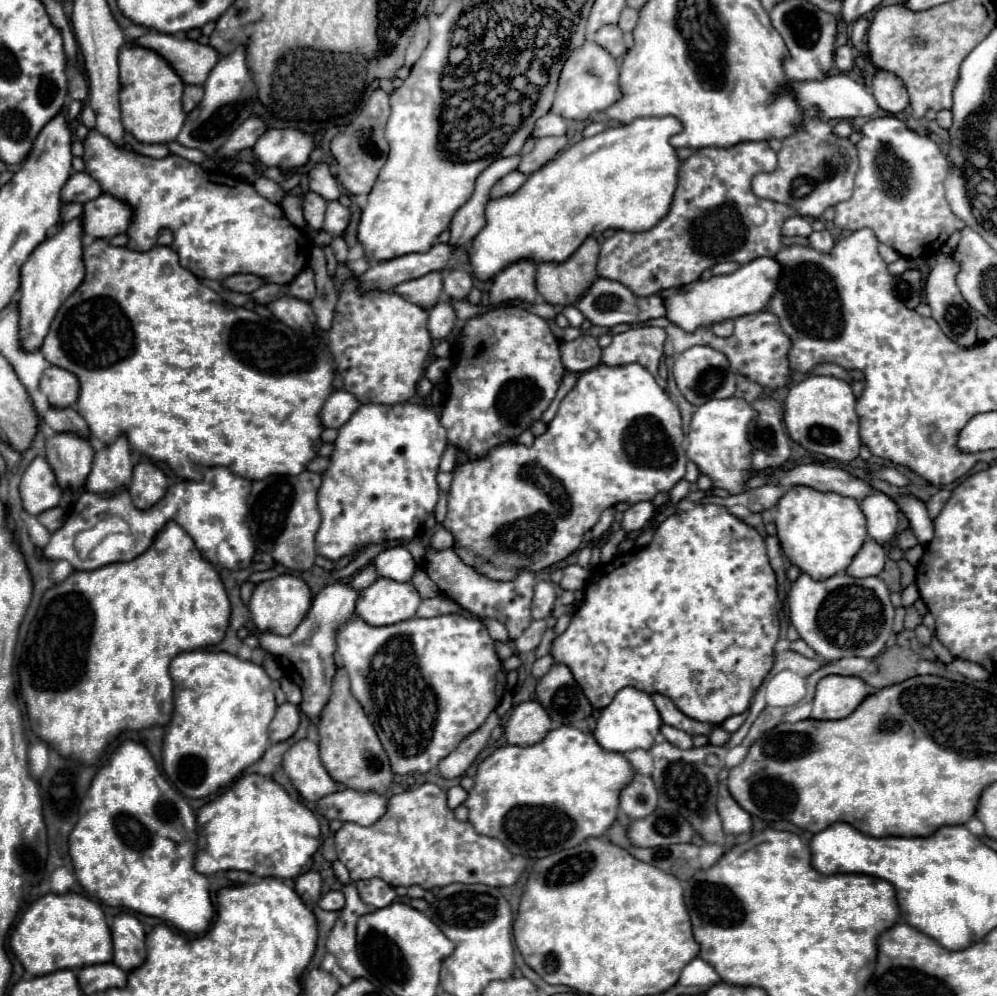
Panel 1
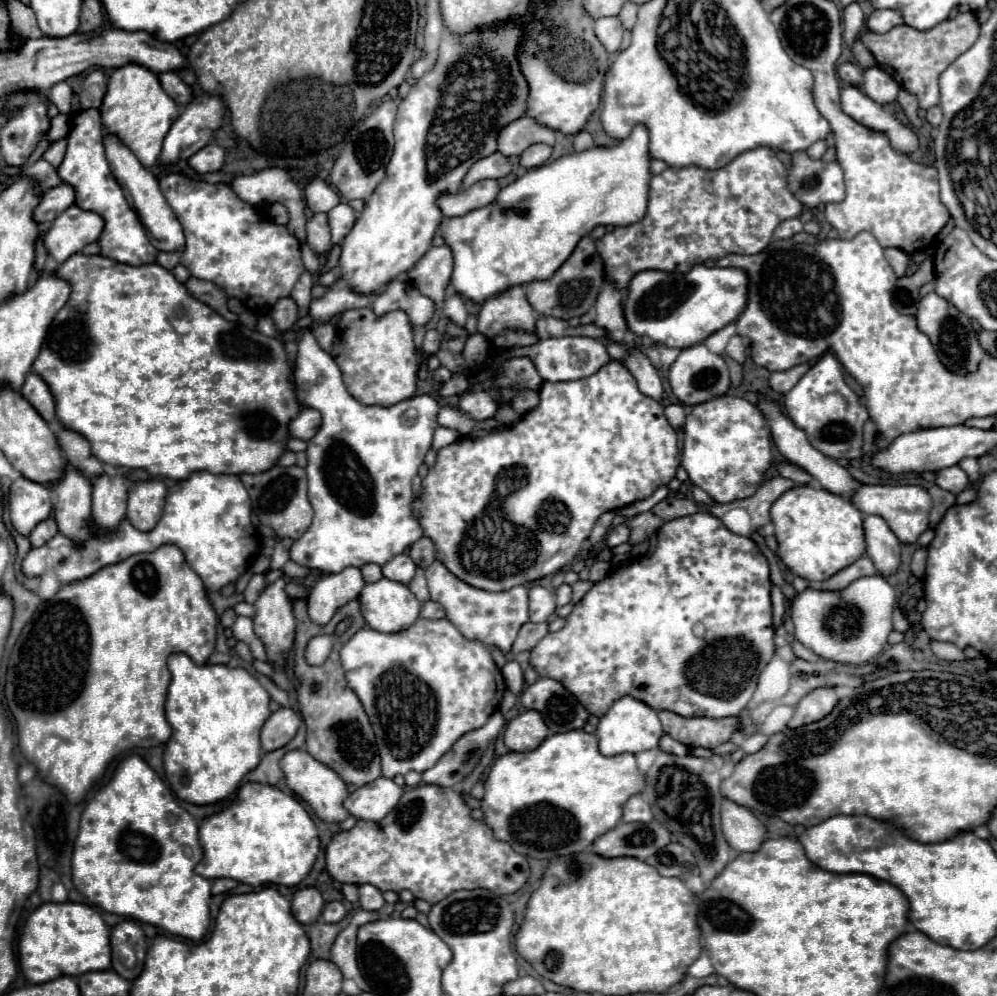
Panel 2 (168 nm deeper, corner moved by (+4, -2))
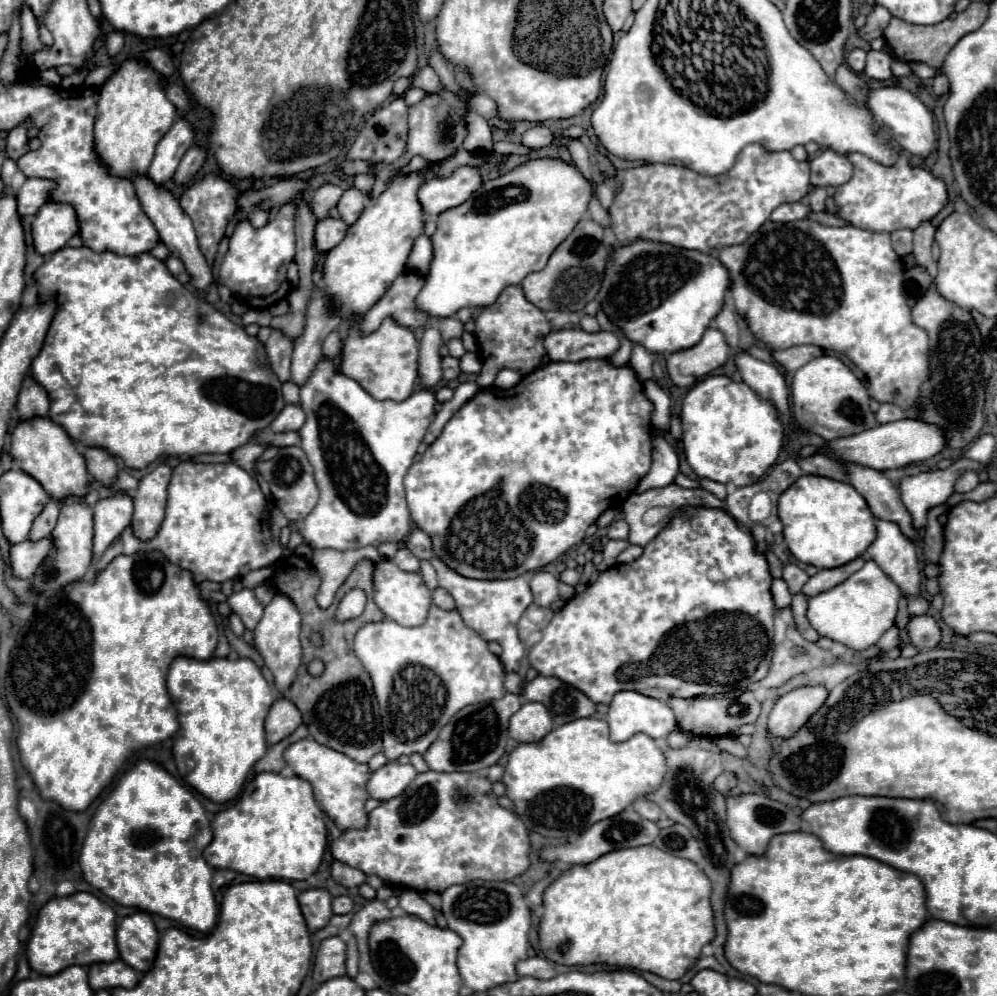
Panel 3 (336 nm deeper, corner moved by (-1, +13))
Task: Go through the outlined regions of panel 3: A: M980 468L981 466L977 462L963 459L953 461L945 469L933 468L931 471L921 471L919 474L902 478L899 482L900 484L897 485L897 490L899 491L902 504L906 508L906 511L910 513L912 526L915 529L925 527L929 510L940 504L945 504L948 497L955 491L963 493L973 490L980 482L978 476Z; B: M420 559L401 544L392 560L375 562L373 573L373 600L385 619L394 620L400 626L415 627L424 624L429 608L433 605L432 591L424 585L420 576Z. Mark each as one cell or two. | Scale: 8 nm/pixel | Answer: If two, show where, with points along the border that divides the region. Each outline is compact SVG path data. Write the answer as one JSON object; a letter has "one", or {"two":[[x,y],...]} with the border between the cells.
{"A":{"two":[[977,472],[972,468],[967,468],[953,483],[954,491]]},"B":{"two":[[391,561],[406,571],[418,573]]}}

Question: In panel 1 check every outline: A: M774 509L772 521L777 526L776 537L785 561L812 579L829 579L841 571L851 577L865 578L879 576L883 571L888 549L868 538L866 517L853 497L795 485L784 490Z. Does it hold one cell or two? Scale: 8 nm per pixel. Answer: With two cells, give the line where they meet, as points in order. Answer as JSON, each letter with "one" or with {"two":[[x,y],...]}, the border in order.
{"A":{"two":[[868,538],[852,557],[845,569],[846,571]]}}

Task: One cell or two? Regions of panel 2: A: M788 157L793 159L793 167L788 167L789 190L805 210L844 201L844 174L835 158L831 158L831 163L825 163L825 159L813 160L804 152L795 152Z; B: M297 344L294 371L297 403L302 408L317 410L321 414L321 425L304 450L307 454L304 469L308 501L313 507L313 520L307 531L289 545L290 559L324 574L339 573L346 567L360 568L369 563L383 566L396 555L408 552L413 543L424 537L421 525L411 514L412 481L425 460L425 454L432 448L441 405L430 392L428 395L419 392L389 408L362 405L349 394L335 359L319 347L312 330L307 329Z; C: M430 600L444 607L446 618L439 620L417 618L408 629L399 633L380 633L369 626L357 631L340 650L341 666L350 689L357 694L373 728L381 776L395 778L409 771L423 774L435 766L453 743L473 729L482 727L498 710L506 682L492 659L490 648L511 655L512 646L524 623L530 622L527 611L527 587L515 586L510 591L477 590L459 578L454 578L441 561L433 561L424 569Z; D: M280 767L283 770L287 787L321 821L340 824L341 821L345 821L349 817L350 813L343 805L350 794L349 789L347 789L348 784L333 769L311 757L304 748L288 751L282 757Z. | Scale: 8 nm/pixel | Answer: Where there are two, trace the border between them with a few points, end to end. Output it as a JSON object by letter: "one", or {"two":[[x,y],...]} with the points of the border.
{"A":"one","B":"one","C":{"two":[[446,617],[466,638],[480,641],[489,648]]},"D":"one"}

